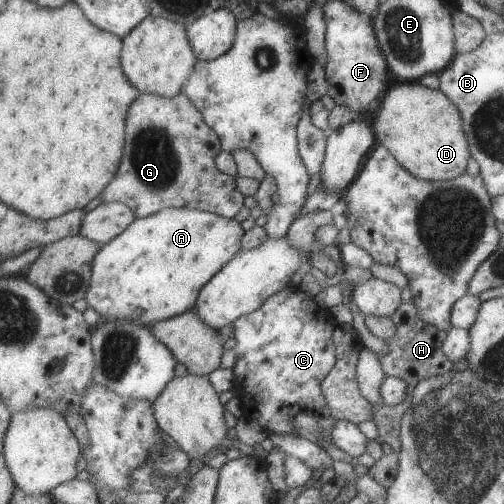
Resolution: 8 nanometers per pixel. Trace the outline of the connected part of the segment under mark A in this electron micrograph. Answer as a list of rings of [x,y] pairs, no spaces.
[[[166,208],[151,216],[136,218],[122,234],[102,245],[94,256],[90,288],[85,298],[88,306],[101,315],[101,320],[126,318],[144,326],[193,311],[202,288],[240,251],[244,234],[235,219],[198,208]]]

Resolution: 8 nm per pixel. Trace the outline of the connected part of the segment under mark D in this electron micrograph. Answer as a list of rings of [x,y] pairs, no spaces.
[[[420,83],[394,84],[379,104],[374,135],[407,172],[426,181],[448,181],[462,176],[470,164],[470,142],[460,110],[440,90]]]

